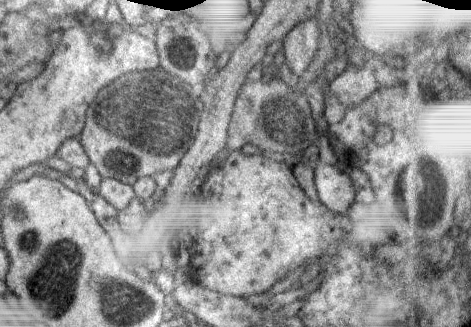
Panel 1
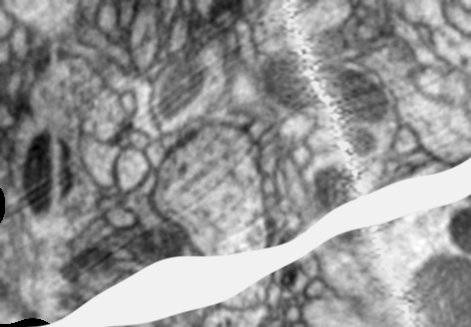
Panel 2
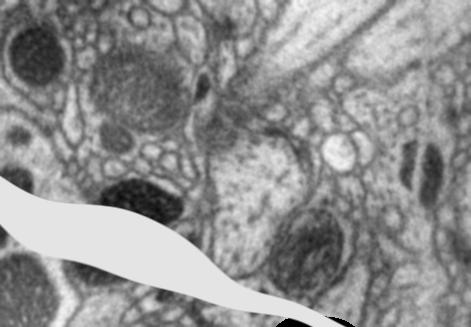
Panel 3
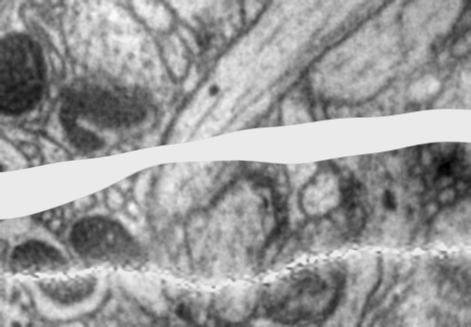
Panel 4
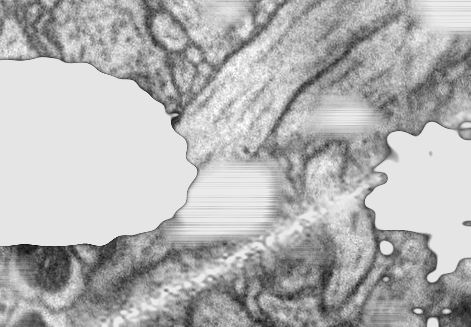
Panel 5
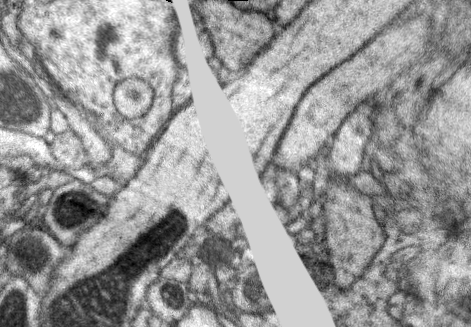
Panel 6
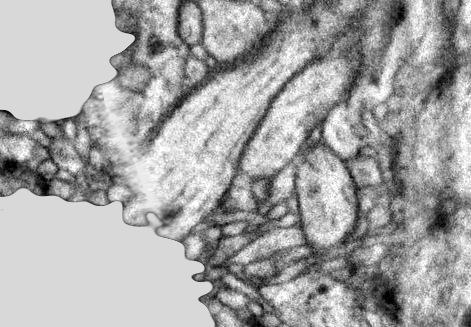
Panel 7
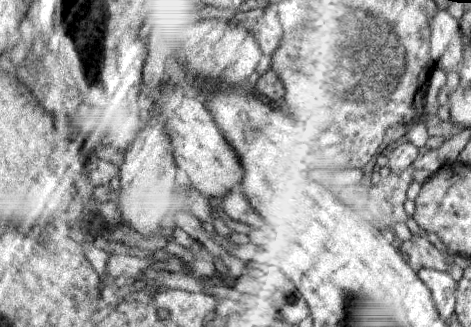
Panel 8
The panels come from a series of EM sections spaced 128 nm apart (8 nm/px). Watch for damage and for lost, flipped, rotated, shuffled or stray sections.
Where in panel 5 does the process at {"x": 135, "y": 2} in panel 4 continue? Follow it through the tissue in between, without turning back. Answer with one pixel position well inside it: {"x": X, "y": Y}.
{"x": 165, "y": 29}

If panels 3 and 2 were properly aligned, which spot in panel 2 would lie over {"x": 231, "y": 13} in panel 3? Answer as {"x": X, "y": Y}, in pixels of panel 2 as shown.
{"x": 230, "y": 6}

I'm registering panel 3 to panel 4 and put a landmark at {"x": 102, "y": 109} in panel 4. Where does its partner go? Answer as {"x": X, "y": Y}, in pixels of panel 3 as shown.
{"x": 124, "y": 96}

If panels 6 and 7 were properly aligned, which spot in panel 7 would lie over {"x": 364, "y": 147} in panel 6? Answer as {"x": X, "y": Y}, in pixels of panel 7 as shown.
{"x": 357, "y": 138}

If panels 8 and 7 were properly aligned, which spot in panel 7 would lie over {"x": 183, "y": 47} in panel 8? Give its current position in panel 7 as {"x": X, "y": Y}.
{"x": 286, "y": 43}

